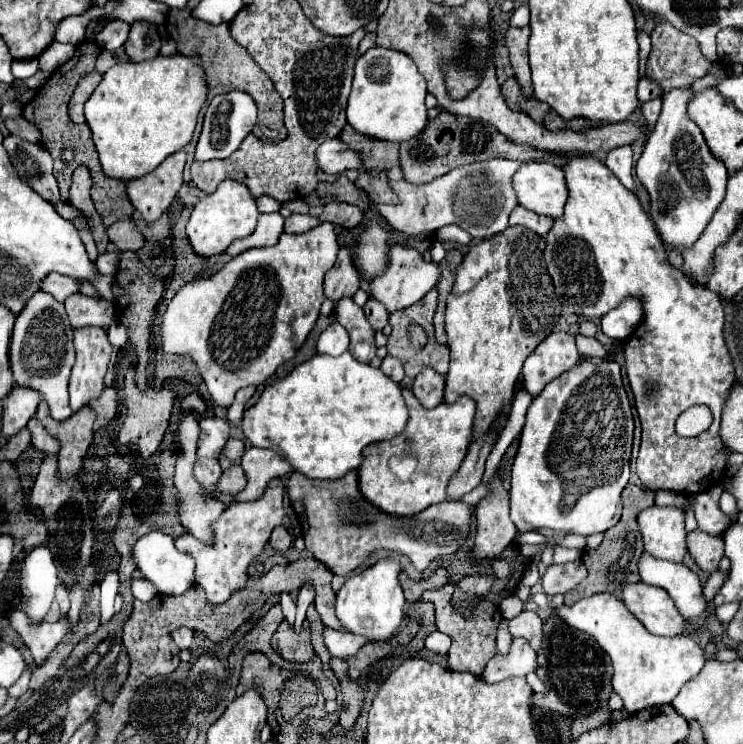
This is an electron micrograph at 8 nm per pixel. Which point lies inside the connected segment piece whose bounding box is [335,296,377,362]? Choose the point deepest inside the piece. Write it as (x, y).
(349, 315)

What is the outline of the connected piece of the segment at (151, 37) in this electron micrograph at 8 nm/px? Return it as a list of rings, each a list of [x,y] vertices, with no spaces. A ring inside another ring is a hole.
[[[137,20],[131,24],[129,30],[129,38],[123,44],[127,56],[133,62],[143,62],[149,60],[151,56],[159,54],[159,46],[161,46],[161,38],[157,32],[157,26],[145,20]]]

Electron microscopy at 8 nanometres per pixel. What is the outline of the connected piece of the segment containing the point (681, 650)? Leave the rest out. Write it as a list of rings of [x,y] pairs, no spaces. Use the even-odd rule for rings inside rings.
[[[595,594],[595,620],[593,620],[593,632],[589,632],[589,634],[599,642],[599,646],[611,658],[611,664],[613,664],[613,670],[615,670],[611,684],[613,684],[613,690],[623,698],[625,710],[629,714],[645,710],[645,708],[669,704],[679,694],[679,690],[693,676],[699,674],[699,670],[705,664],[705,652],[695,640],[691,640],[689,636],[661,638],[661,636],[649,634],[647,628],[631,612],[627,612],[627,608],[621,604],[621,600],[615,598],[613,594]]]

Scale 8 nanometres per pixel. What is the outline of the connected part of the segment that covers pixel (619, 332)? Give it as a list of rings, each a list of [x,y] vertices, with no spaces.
[[[631,296],[601,318],[601,330],[613,340],[625,340],[641,324],[641,320],[643,300],[641,296]]]

